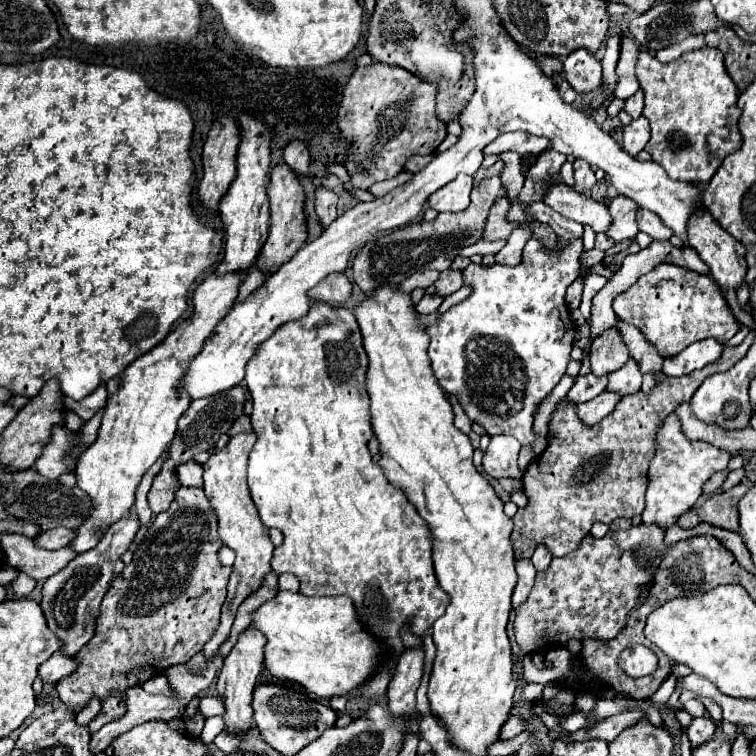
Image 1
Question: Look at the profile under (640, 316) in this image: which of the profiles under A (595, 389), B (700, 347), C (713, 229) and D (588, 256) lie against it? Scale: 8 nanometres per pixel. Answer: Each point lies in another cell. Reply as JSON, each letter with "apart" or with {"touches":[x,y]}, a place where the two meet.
{"A":"apart","B":{"touches":[693,343]},"C":{"touches":[716,283]},"D":"apart"}

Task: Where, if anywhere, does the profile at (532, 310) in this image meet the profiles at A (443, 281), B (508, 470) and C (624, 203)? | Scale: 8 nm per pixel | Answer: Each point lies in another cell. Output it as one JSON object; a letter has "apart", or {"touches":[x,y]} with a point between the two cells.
{"A":{"touches":[461,277]},"B":{"touches":[508,435]},"C":"apart"}

